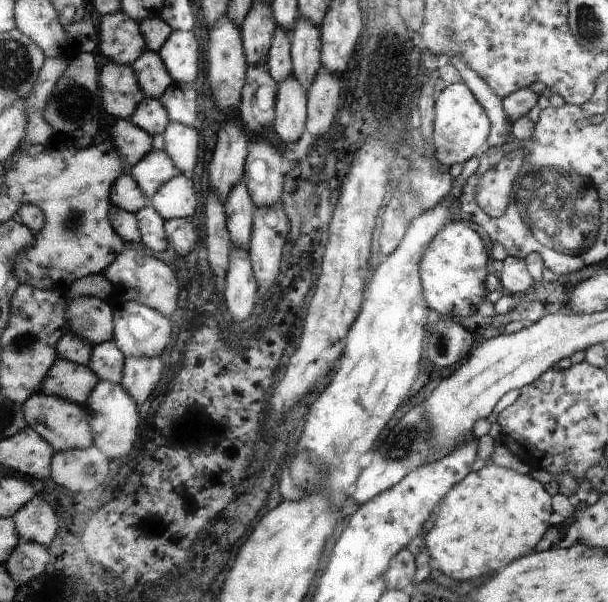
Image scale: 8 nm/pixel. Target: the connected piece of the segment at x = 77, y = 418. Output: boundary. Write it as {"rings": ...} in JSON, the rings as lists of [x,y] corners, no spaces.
{"rings":[[[39,392],[31,395],[31,399],[25,404],[24,410],[30,426],[44,440],[47,440],[47,443],[51,444],[55,452],[63,451],[64,449],[84,450],[94,445],[90,424],[86,419],[86,412],[82,406],[75,405],[75,403],[57,396],[50,396]]]}

